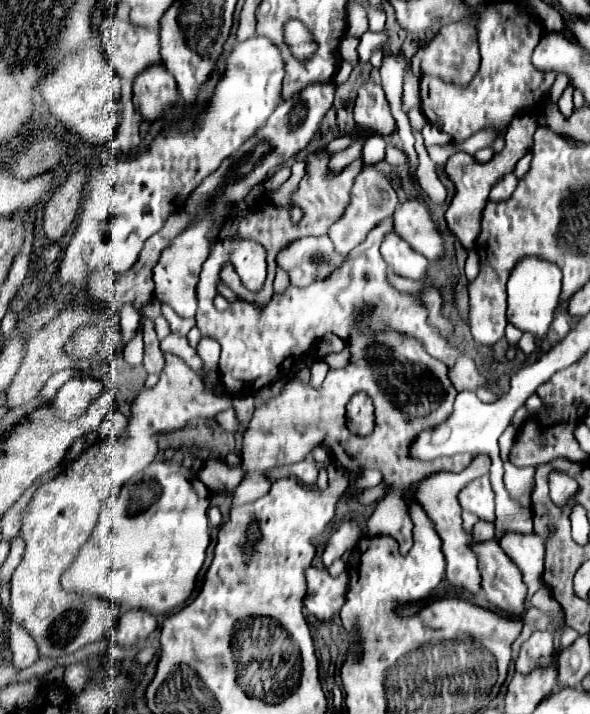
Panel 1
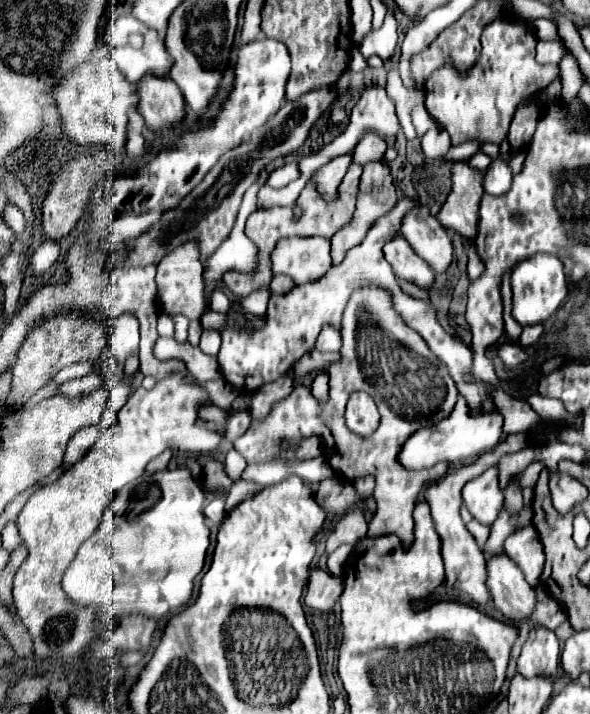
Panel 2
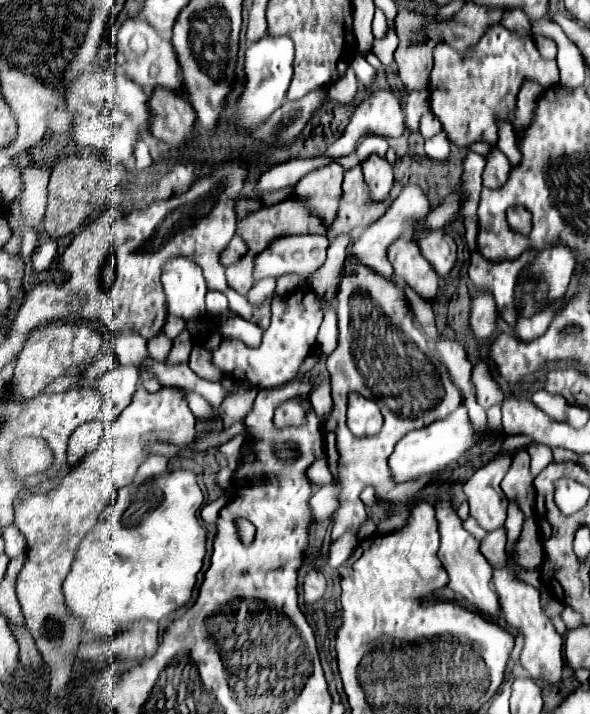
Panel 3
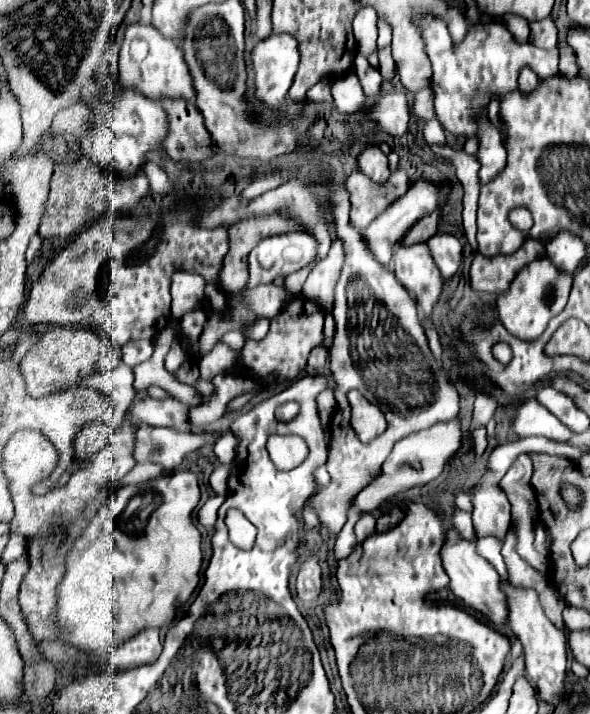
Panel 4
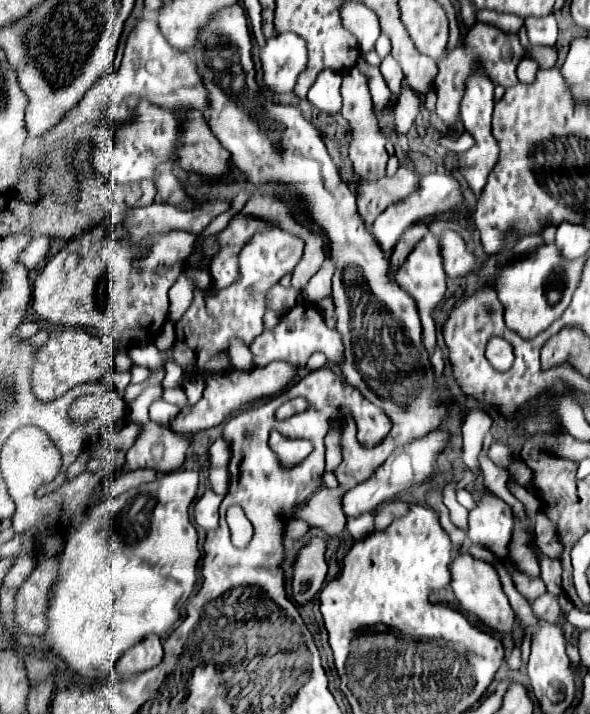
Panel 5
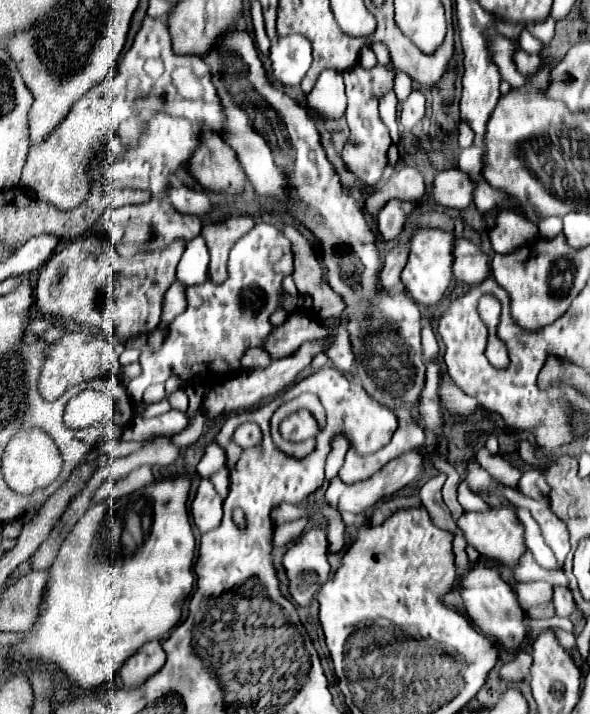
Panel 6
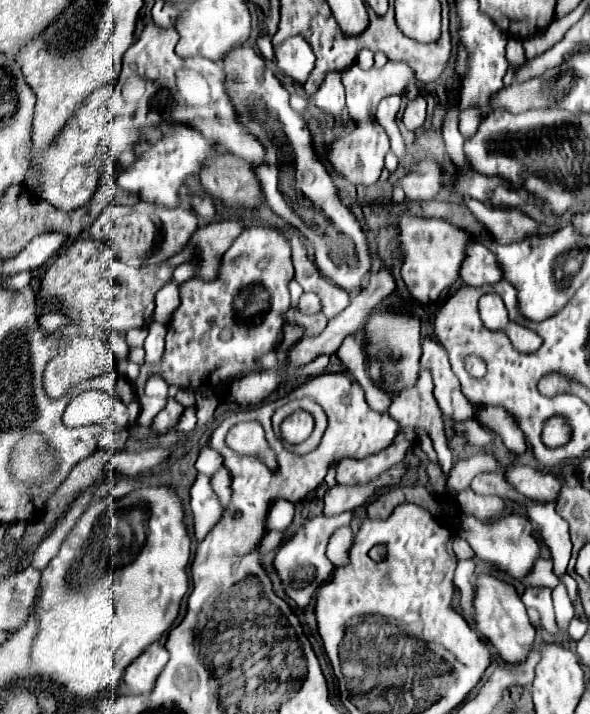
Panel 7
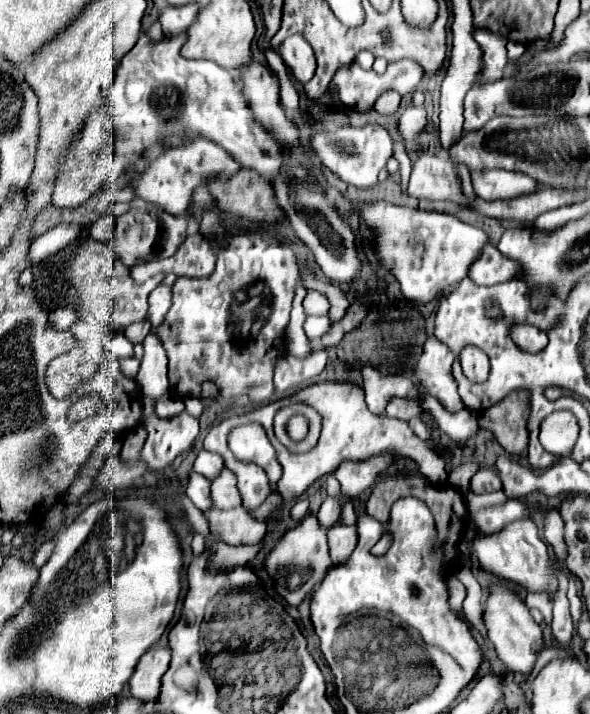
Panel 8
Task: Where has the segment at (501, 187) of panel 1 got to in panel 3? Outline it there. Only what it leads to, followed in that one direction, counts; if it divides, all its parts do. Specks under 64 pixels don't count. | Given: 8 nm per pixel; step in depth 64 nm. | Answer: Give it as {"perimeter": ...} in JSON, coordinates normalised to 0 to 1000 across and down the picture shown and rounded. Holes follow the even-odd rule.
{"perimeter":[[[834,202],[831,213],[824,216],[824,232],[820,232],[820,241],[817,241],[820,261],[847,263],[858,255],[861,241],[864,241],[864,227],[861,227],[858,216],[851,216],[841,202]]]}

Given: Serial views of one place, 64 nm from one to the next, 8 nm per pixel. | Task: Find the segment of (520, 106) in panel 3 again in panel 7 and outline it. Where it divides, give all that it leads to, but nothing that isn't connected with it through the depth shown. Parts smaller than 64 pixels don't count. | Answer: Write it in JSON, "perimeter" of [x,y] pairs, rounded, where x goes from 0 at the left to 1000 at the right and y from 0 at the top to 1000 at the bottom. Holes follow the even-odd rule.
{"perimeter":[[[864,53],[861,56],[858,81],[861,81],[861,87],[868,87],[875,92],[885,92],[892,87],[892,81],[888,81],[888,64],[885,64],[885,56],[881,53]]]}

